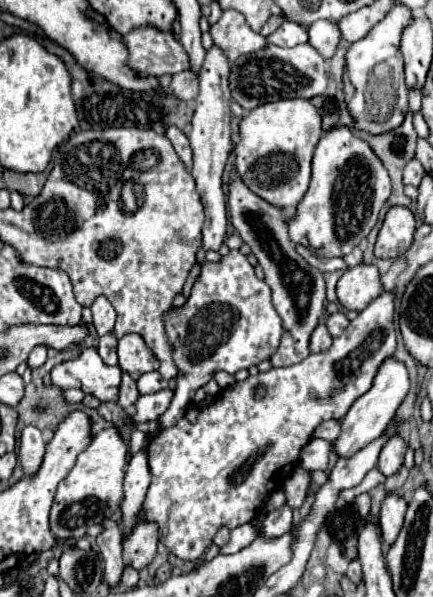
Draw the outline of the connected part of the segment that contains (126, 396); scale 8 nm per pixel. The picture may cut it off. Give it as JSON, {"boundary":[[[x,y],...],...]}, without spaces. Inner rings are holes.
{"boundary":[[[123,373],[121,375],[121,385],[119,385],[119,395],[117,395],[117,403],[123,407],[123,409],[129,409],[133,407],[133,403],[137,401],[139,393],[137,393],[137,383],[129,377],[129,373]]]}

